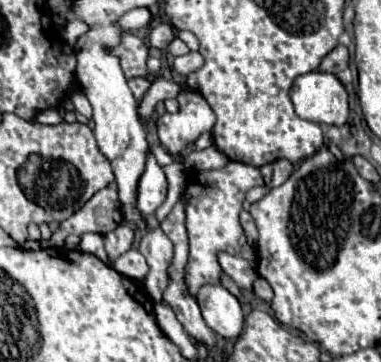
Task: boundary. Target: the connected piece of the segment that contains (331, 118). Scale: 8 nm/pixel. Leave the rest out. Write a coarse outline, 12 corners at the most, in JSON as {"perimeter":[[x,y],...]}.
{"perimeter":[[308,72],[290,98],[300,118],[342,126],[348,92],[334,74]]}

